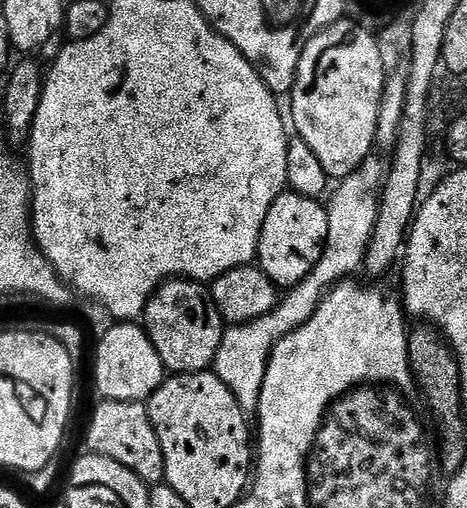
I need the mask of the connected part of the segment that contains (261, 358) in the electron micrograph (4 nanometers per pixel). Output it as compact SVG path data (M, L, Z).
M376 154L366 157L354 174L335 185L336 193L335 188L331 193L332 204L327 205L328 243L324 245L322 258L316 263L312 273L293 288L287 289L285 296L288 297L285 300L283 297L276 308L270 310L270 314L249 324L225 327L224 337L218 346L214 371L216 377L228 387L230 394L234 394L244 413L252 414L256 411L262 394L262 382L266 378L266 366L276 341L298 326L310 322L310 318L314 318L314 310L318 310L329 289L339 285L342 280L355 277L356 271L359 273L363 269L366 250L370 246L370 234L374 234L378 193L386 171L385 165L380 165L379 158L381 159Z

